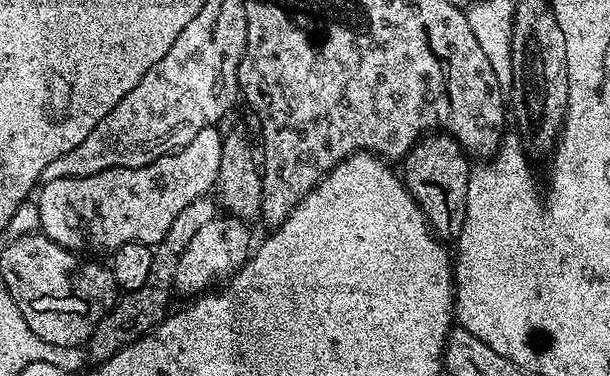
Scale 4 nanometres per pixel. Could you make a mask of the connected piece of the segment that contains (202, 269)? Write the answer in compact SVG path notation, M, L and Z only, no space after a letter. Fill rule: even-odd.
M216 217L215 219L201 225L196 232L195 237L187 244L187 249L183 250L183 255L179 257L178 269L175 270L172 286L175 288L176 294L189 295L185 297L196 297L212 288L214 285L220 284L229 278L234 271L244 267L251 254L251 246L249 247L249 226L250 224L244 219L234 217Z

